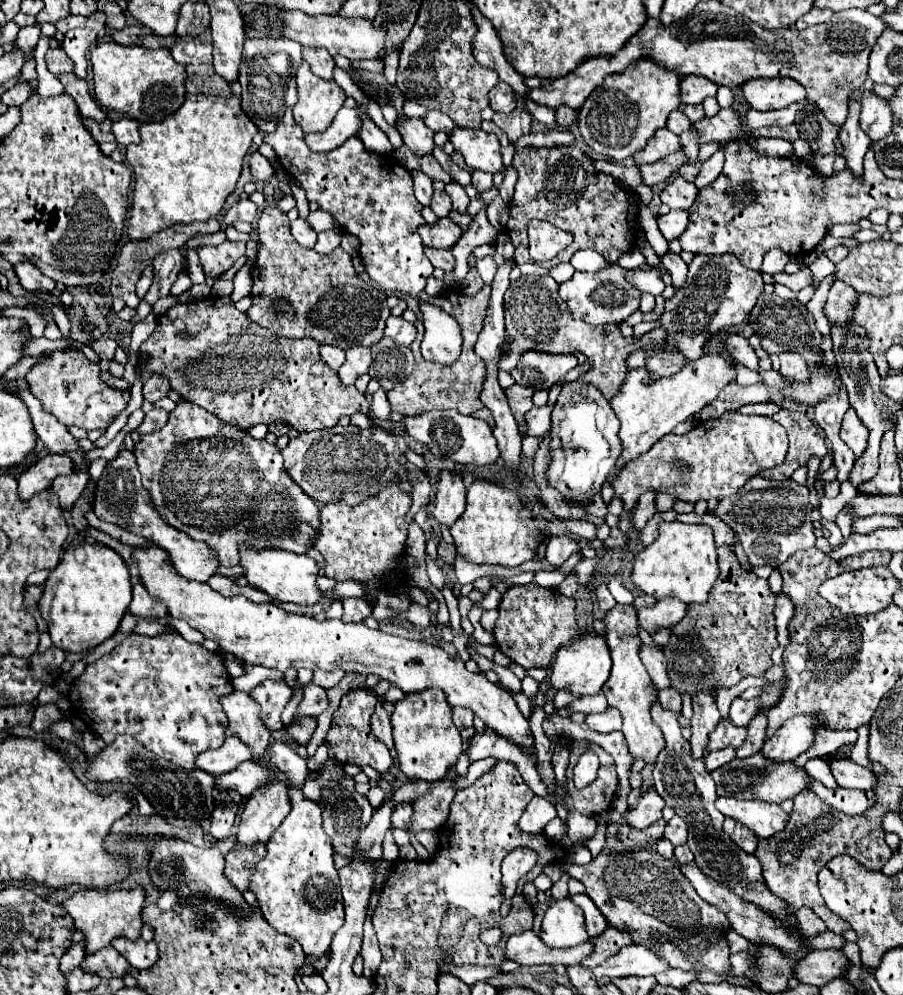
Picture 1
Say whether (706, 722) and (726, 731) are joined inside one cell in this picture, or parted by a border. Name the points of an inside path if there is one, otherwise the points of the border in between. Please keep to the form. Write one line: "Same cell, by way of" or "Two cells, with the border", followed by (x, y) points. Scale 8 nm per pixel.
Two cells, with the border (706, 750), (709, 744), (710, 734), (717, 728), (717, 725), (719, 724), (719, 721), (722, 718)

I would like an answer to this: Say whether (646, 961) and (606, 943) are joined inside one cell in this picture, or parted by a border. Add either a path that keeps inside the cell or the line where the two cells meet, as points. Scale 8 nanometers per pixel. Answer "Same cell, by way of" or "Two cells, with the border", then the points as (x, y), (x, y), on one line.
Two cells, with the border (593, 970), (605, 959), (614, 955), (614, 952), (620, 951), (621, 947), (634, 944)

